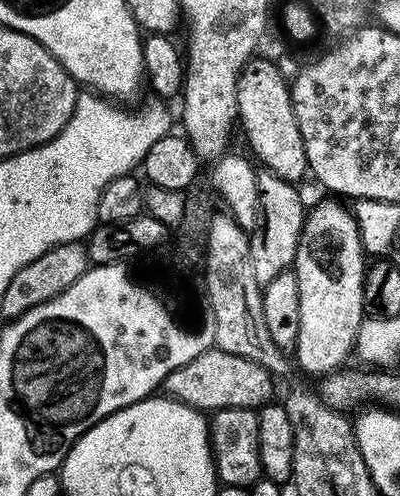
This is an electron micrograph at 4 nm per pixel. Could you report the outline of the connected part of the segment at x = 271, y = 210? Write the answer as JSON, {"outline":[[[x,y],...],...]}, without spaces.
{"outline":[[[265,168],[259,169],[257,175],[262,231],[259,234],[250,234],[250,263],[256,272],[258,285],[265,288],[269,282],[276,280],[276,276],[293,267],[308,210],[305,205],[302,207],[302,198],[298,195],[299,187],[295,183],[280,180],[280,176]]]}

